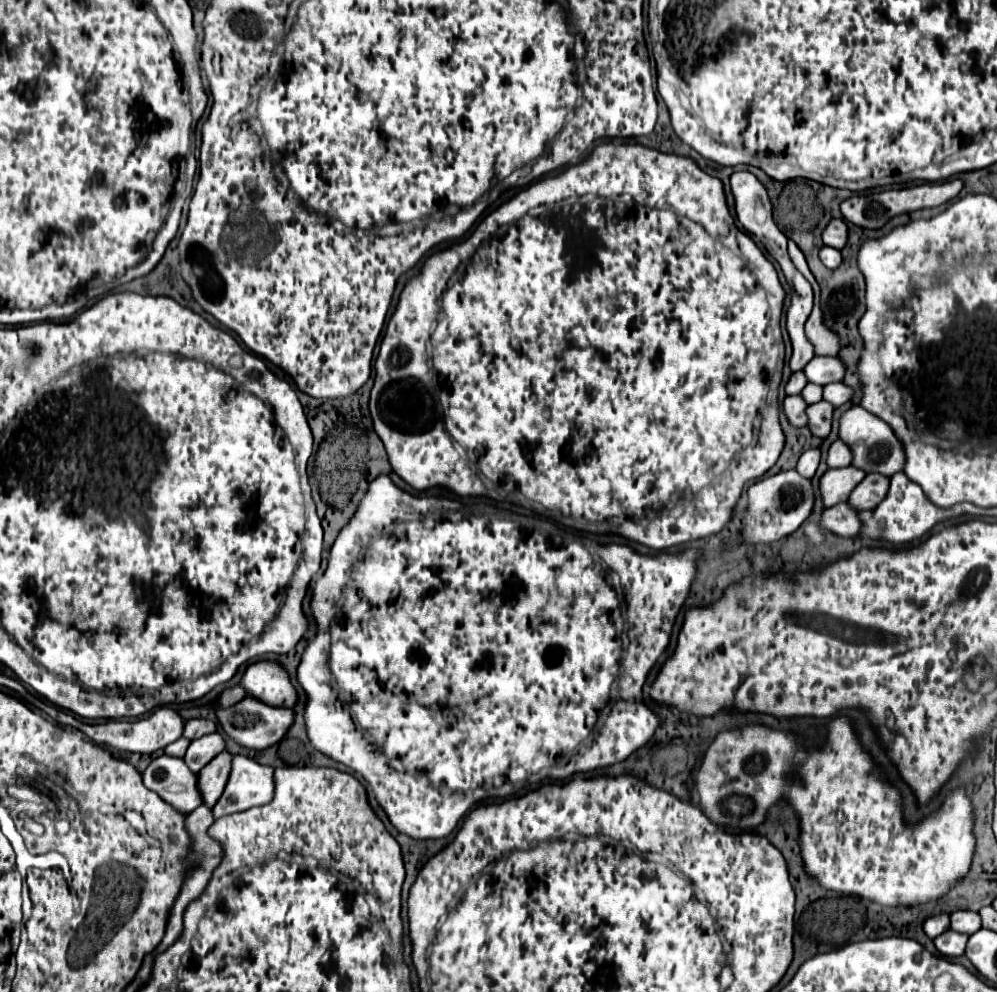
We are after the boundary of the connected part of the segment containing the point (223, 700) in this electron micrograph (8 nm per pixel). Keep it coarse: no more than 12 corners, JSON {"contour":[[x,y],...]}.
{"contour":[[242,687],[226,689],[218,703],[220,707],[230,707],[244,699]]}

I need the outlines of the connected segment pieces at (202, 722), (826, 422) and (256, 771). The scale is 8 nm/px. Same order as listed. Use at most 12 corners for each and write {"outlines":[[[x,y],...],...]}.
{"outlines":[[[190,719],[182,737],[198,737],[214,733],[216,723],[208,719]],[[828,401],[808,405],[808,429],[820,439],[832,429],[834,407]],[[234,755],[214,819],[270,803],[272,767]]]}

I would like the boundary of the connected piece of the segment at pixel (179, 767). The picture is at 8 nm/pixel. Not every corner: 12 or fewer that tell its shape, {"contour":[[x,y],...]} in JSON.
{"contour":[[160,755],[144,785],[176,811],[202,805],[196,775],[182,759]]}

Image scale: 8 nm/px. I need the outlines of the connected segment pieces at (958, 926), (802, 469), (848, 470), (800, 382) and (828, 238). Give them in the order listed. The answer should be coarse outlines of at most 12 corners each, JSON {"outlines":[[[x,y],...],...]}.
{"outlines":[[[954,911],[950,929],[972,935],[980,929],[976,911]],[[808,449],[800,455],[796,471],[812,477],[820,463],[820,449]],[[848,465],[828,469],[820,477],[824,507],[848,499],[866,477]],[[802,371],[792,373],[786,383],[786,395],[800,395],[806,387]],[[832,219],[822,231],[824,245],[842,249],[848,239],[844,219]]]}

